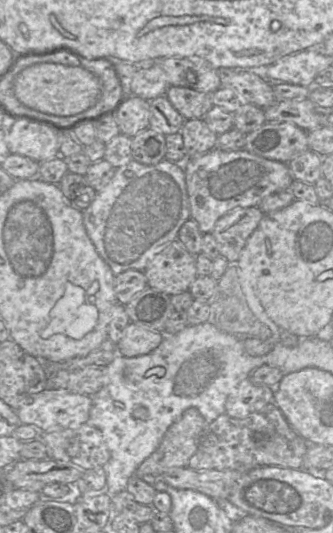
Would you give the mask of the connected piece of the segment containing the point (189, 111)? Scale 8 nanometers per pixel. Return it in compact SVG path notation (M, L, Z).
M170 86L165 96L186 120L202 119L213 108L211 93L191 88Z

